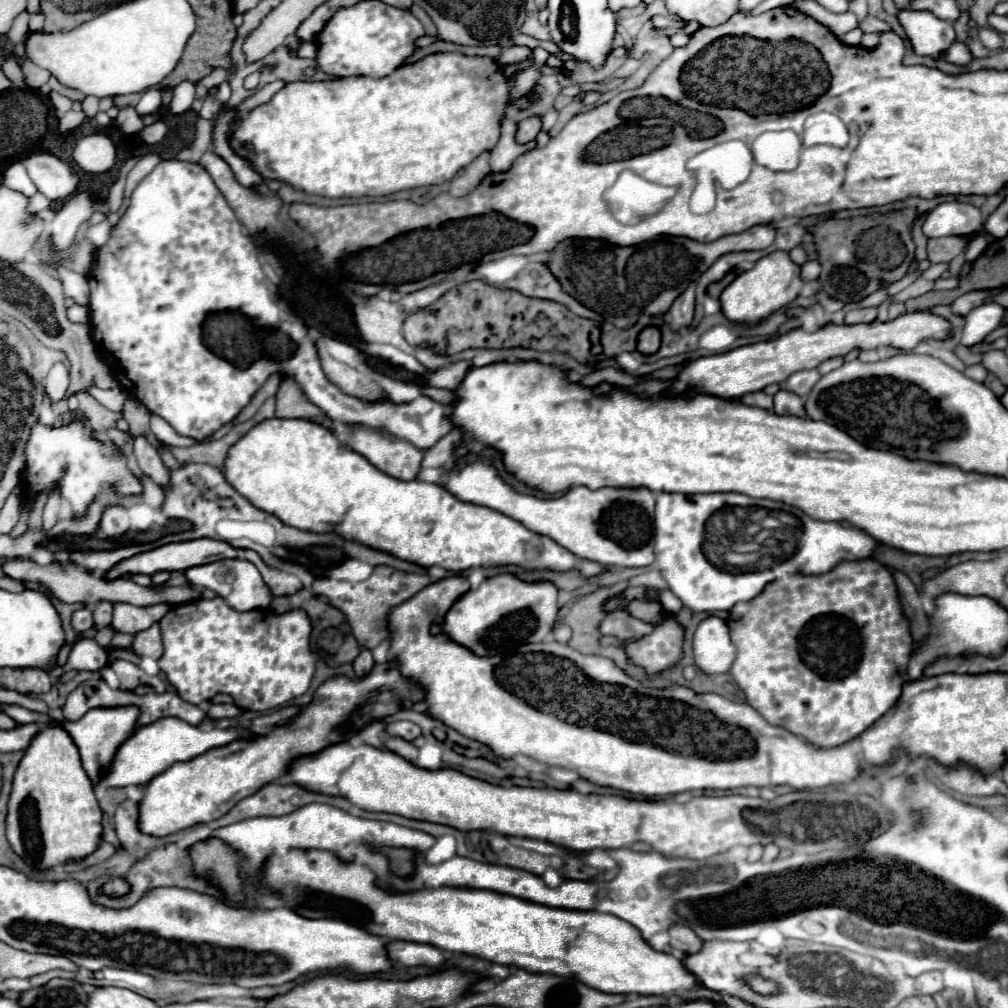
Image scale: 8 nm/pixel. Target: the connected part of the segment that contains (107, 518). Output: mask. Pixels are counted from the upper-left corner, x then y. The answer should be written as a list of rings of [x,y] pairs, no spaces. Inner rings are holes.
[[[121,505],[105,507],[101,521],[103,521],[103,535],[107,537],[119,537],[125,531],[129,531],[129,515],[127,509]]]

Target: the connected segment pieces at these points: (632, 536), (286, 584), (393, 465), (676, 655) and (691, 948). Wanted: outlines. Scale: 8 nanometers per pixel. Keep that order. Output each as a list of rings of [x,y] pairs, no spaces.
[[[489,459],[475,461],[471,465],[465,465],[463,469],[445,469],[445,489],[451,491],[457,499],[483,505],[489,509],[495,509],[519,523],[523,523],[529,531],[535,531],[539,535],[547,535],[555,539],[561,547],[571,551],[573,555],[603,563],[607,567],[649,567],[655,561],[653,553],[653,509],[655,509],[655,495],[649,489],[615,489],[615,487],[603,487],[603,489],[587,489],[587,487],[571,487],[565,495],[557,499],[537,499],[533,495],[523,495],[513,491],[495,471]]]
[[[241,549],[239,553],[245,555],[247,561],[251,561],[251,563],[257,565],[257,569],[261,571],[265,583],[271,587],[271,591],[273,591],[275,597],[279,597],[279,595],[291,595],[291,593],[295,593],[295,591],[299,591],[299,589],[303,587],[303,583],[299,581],[297,575],[269,567],[269,565],[261,559],[261,555],[259,555],[257,551],[253,551],[253,549]]]
[[[351,425],[349,443],[353,451],[361,453],[371,465],[395,479],[411,481],[419,473],[423,451],[403,439],[363,425]]]
[[[665,615],[661,623],[653,627],[649,635],[623,643],[627,661],[639,665],[647,677],[655,677],[667,669],[673,669],[683,657],[685,629],[671,615]]]
[[[673,923],[667,933],[669,933],[669,939],[671,939],[671,947],[675,947],[681,953],[695,953],[695,951],[701,949],[703,941],[691,929],[687,929],[681,923]]]

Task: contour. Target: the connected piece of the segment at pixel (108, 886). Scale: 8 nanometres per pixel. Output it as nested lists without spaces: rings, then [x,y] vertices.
[[[109,879],[105,885],[103,885],[103,891],[107,895],[123,895],[129,891],[129,885],[123,881],[123,879]]]

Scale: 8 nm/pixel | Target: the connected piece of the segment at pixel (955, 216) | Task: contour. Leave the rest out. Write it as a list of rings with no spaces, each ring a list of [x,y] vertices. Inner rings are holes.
[[[951,201],[937,205],[923,223],[923,233],[927,237],[947,237],[947,235],[969,235],[983,229],[981,211],[973,205]]]

